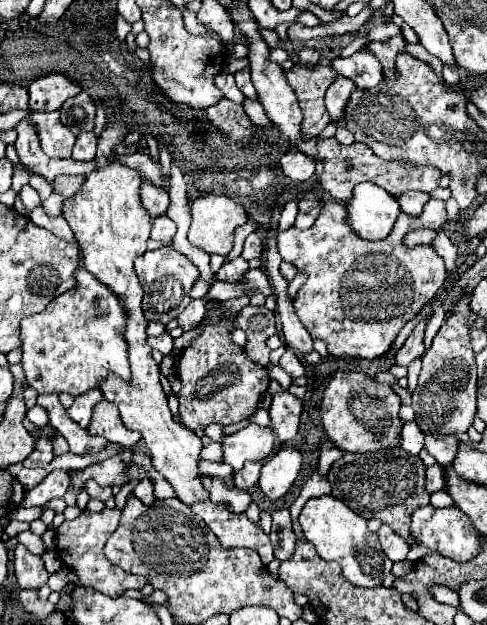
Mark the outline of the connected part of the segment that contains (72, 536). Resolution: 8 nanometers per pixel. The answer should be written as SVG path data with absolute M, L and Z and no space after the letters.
M105 508L103 512L97 512L97 514L81 512L81 516L77 516L71 522L65 520L57 528L57 554L63 560L63 564L77 572L81 586L99 590L99 592L103 592L103 594L107 594L111 598L117 598L127 588L139 590L143 584L147 584L145 578L141 578L137 574L127 574L119 566L113 566L103 554L103 546L105 546L107 538L117 530L119 518L121 518L121 510L119 508L113 508L113 510Z

